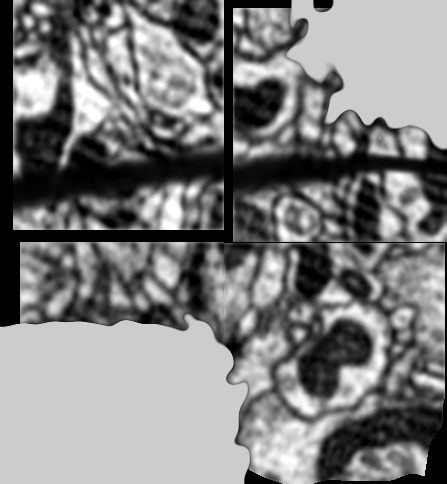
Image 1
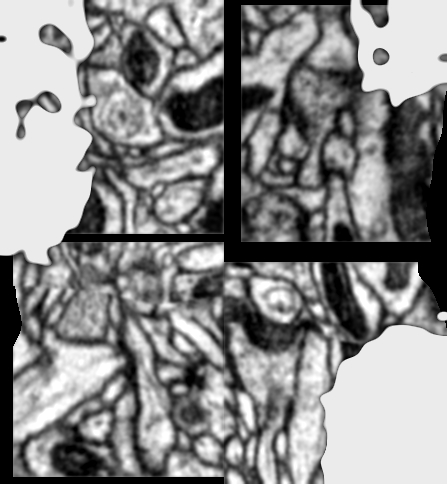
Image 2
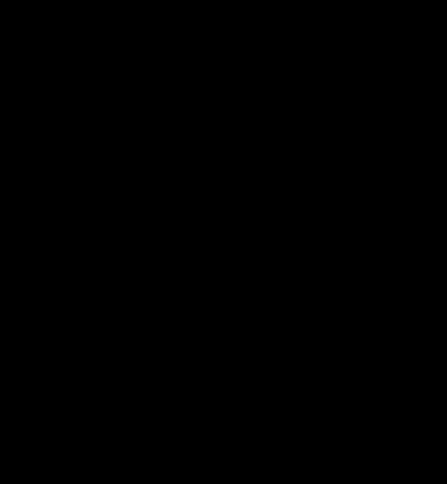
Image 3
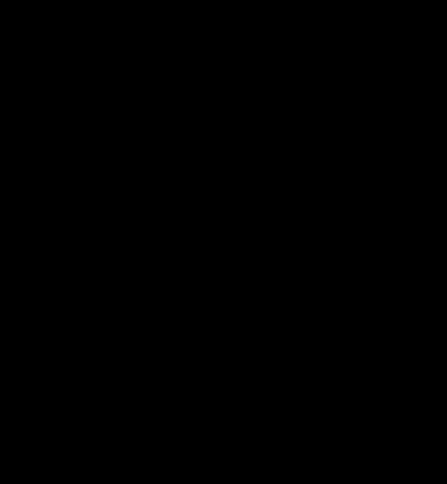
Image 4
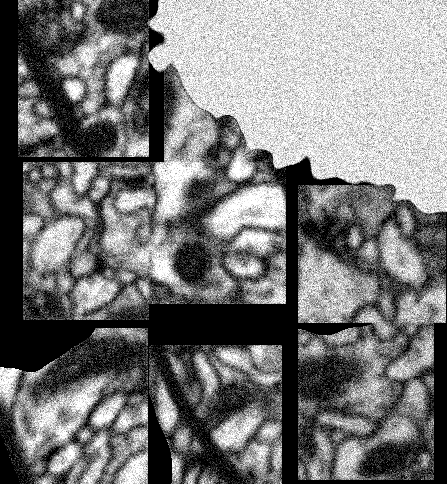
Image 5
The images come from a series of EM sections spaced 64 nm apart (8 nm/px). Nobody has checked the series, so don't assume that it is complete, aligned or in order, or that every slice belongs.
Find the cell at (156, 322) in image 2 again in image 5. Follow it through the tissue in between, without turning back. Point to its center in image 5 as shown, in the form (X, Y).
(259, 243)

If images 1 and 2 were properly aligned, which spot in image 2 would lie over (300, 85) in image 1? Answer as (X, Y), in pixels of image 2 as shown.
(250, 104)

